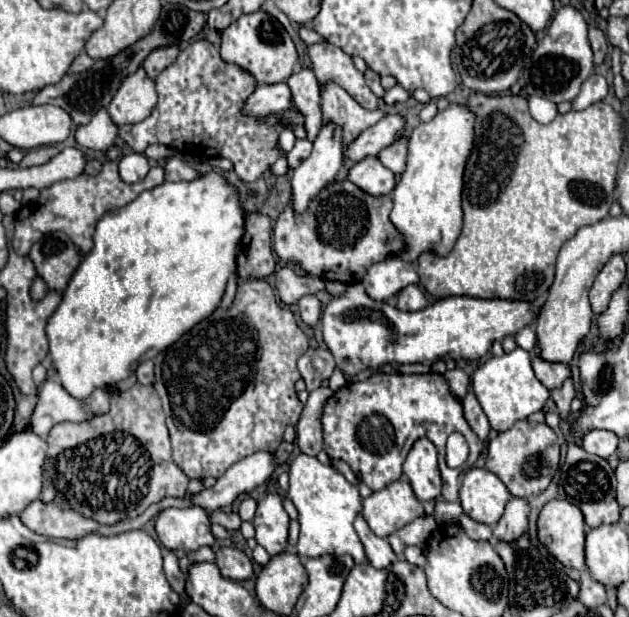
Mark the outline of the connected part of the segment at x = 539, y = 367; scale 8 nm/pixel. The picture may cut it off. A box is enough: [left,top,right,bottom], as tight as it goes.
[533,344,569,390]

